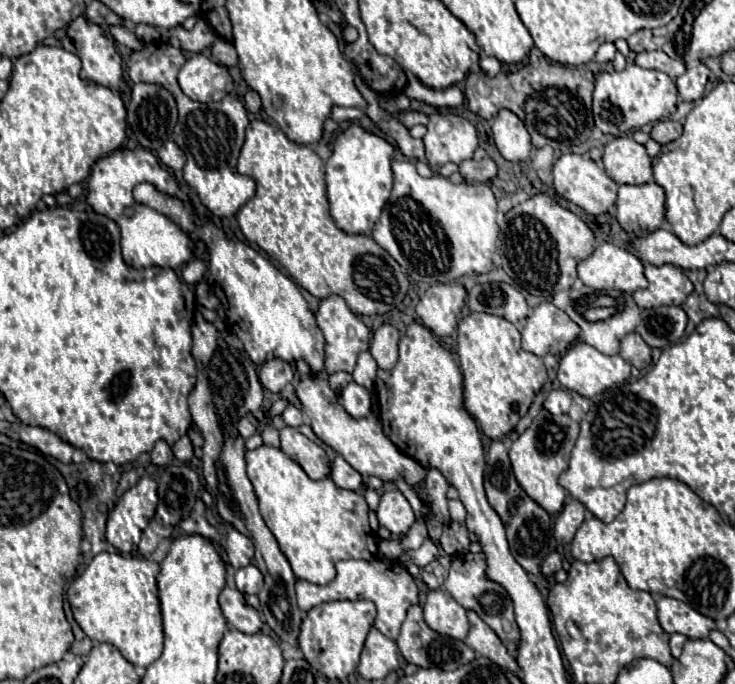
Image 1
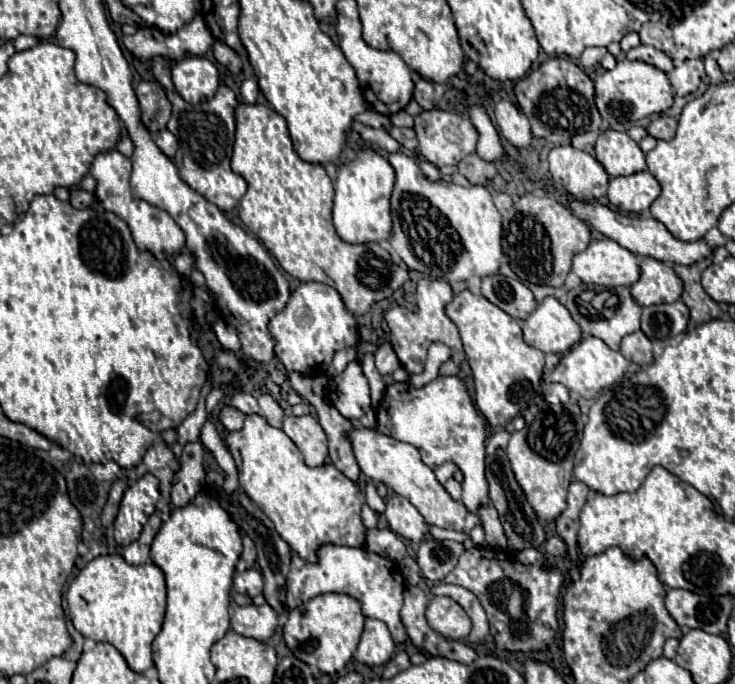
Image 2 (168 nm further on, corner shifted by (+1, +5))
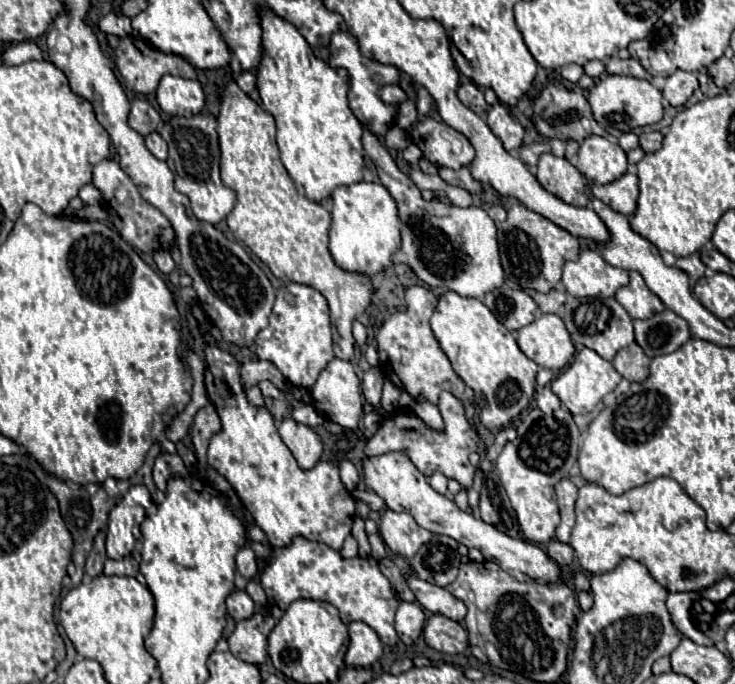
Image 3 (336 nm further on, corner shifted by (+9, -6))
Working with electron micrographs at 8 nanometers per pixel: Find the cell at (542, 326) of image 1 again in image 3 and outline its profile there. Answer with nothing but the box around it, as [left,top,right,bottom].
[517,315,575,369]

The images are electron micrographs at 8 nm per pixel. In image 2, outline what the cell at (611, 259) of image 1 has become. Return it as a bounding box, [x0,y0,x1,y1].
[573,238,641,288]

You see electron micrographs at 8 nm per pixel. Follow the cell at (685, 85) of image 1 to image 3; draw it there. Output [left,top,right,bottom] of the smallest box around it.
[663,69,699,107]

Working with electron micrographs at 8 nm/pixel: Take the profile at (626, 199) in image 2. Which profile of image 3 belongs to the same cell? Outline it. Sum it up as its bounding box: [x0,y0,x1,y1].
[593,169,639,215]

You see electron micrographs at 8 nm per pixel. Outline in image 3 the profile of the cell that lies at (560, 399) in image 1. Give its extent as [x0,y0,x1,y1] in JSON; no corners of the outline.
[537,387,561,415]

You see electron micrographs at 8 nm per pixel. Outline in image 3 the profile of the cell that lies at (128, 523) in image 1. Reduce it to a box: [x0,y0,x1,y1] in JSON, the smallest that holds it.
[105,485,152,559]

